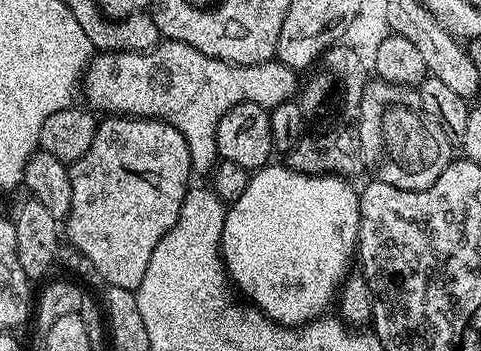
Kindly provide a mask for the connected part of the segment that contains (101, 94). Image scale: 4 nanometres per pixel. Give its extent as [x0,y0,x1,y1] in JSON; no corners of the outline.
[83,40,299,173]

